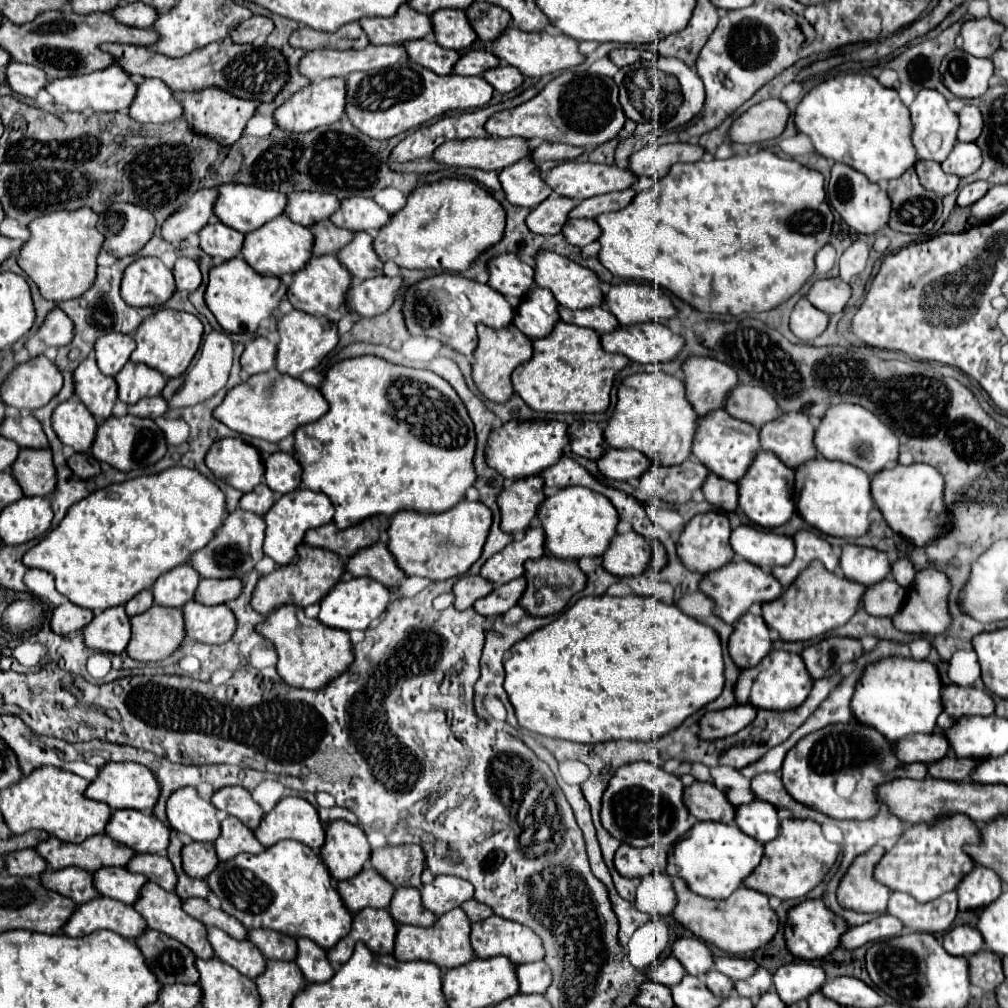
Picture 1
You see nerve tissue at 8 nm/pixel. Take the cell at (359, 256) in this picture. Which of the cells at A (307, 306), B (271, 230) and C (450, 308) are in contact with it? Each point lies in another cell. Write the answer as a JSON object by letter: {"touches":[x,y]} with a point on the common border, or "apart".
{"A":{"touches":[345,267]},"B":"apart","C":"apart"}

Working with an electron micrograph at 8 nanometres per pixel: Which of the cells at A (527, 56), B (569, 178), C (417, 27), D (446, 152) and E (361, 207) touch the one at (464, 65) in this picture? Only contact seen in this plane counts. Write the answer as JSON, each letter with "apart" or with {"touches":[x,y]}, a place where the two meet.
{"A":{"touches":[494,55]},"B":"apart","C":"apart","D":"apart","E":"apart"}

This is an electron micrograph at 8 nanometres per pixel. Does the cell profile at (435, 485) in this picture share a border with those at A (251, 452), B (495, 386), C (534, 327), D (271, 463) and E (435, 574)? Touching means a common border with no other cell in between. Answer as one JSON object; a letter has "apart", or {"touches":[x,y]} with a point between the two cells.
{"A":"apart","B":"apart","C":"apart","D":{"touches":[300,467]},"E":{"touches":[428,513]}}

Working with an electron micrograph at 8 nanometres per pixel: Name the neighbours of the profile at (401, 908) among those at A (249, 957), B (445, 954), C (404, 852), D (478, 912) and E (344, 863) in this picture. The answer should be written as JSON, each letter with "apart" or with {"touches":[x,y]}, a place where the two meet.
{"A":"apart","B":{"touches":[417,925]},"C":{"touches":[408,886]},"D":"apart","E":"apart"}

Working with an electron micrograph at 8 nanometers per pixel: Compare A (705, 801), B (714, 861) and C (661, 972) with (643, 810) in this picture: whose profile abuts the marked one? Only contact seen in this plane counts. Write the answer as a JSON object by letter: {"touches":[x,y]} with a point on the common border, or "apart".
{"A":{"touches":[686,806]},"B":{"touches":[681,837]},"C":"apart"}

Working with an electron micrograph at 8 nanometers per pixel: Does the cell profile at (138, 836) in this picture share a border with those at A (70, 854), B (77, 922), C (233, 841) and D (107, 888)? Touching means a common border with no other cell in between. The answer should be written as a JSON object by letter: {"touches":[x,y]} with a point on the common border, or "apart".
{"A":{"touches":[119,842]},"B":"apart","C":"apart","D":"apart"}

